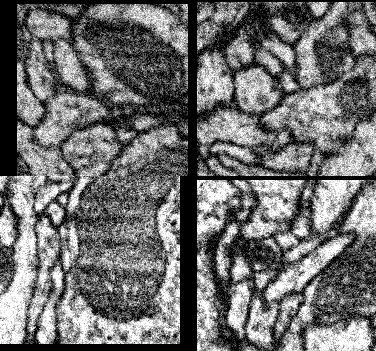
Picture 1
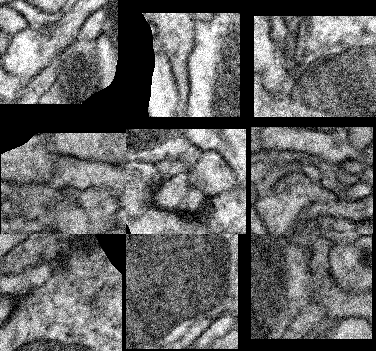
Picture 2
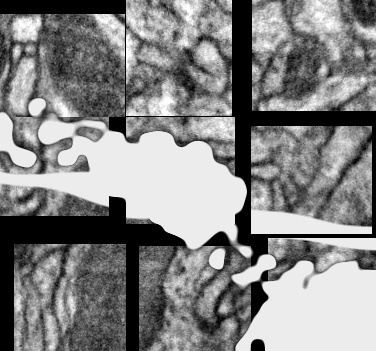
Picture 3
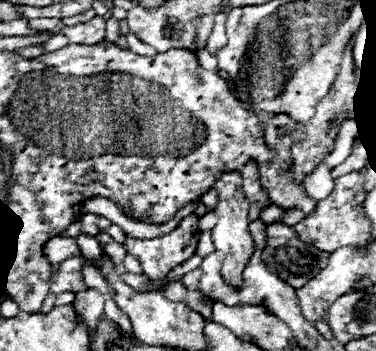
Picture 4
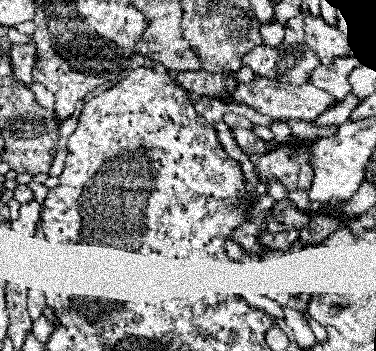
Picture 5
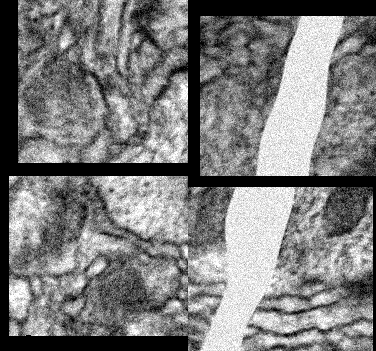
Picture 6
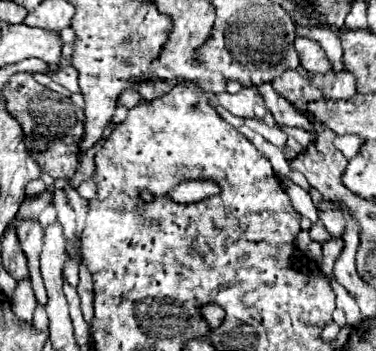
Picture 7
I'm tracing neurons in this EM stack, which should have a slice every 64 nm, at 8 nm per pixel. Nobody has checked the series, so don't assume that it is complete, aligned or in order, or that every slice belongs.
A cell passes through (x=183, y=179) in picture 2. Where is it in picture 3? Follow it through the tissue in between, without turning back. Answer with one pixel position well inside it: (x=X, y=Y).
(x=208, y=58)

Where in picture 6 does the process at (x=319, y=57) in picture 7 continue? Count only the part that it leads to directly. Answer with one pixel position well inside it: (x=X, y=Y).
(x=67, y=36)

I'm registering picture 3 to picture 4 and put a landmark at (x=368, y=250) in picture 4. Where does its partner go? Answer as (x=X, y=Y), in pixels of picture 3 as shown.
(x=303, y=0)

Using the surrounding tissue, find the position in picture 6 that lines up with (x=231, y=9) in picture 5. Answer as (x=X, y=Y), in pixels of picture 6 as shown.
(x=44, y=87)

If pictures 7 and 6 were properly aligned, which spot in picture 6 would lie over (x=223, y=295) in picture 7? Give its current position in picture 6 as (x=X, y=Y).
(x=342, y=163)

